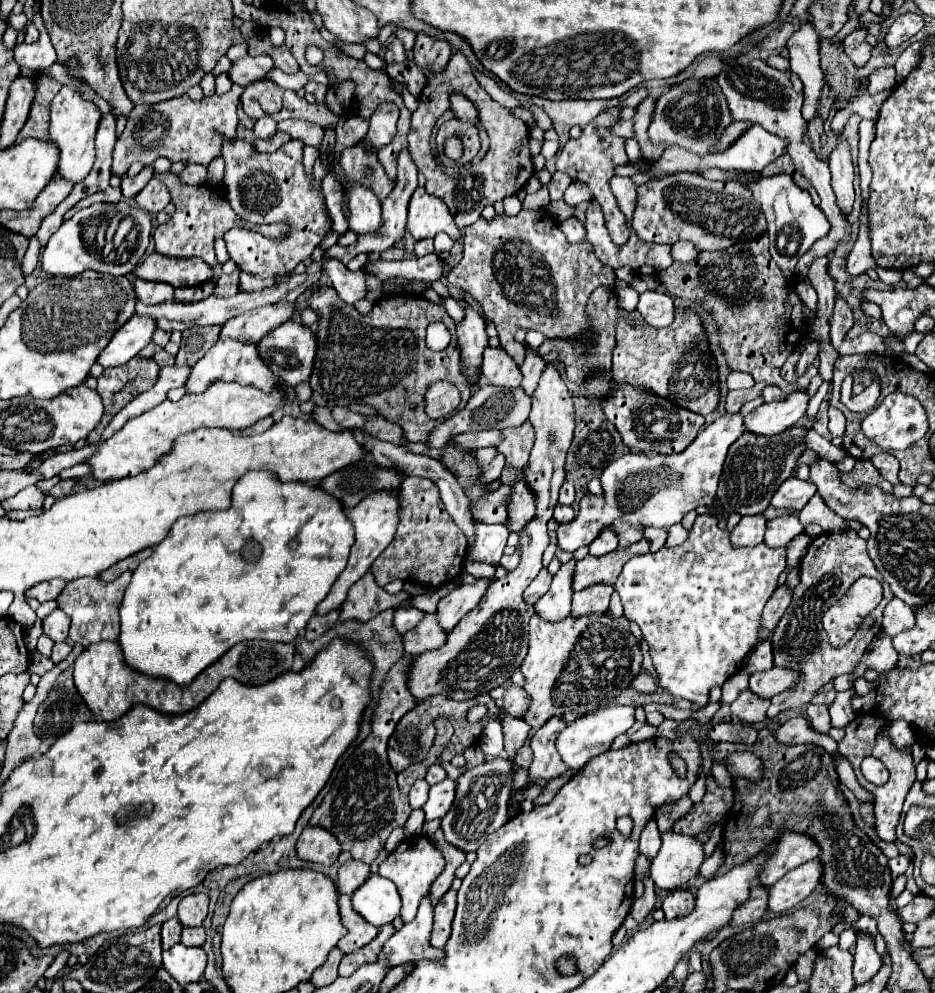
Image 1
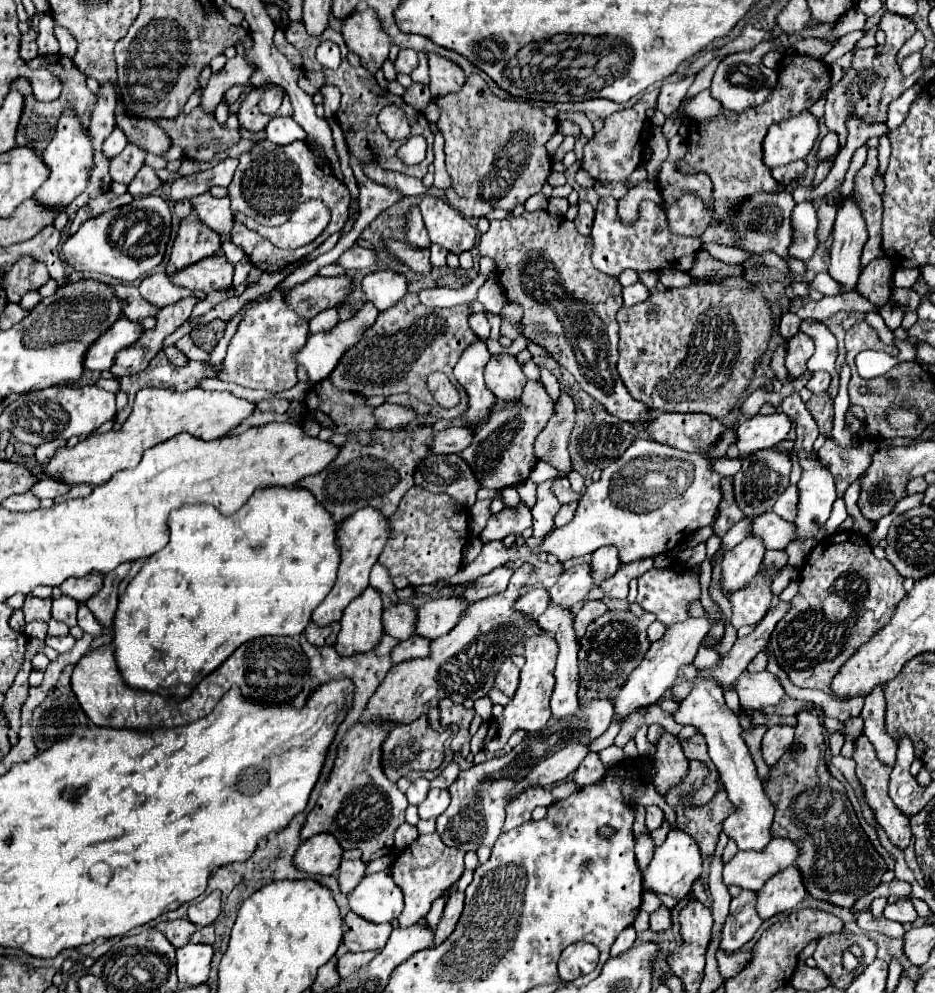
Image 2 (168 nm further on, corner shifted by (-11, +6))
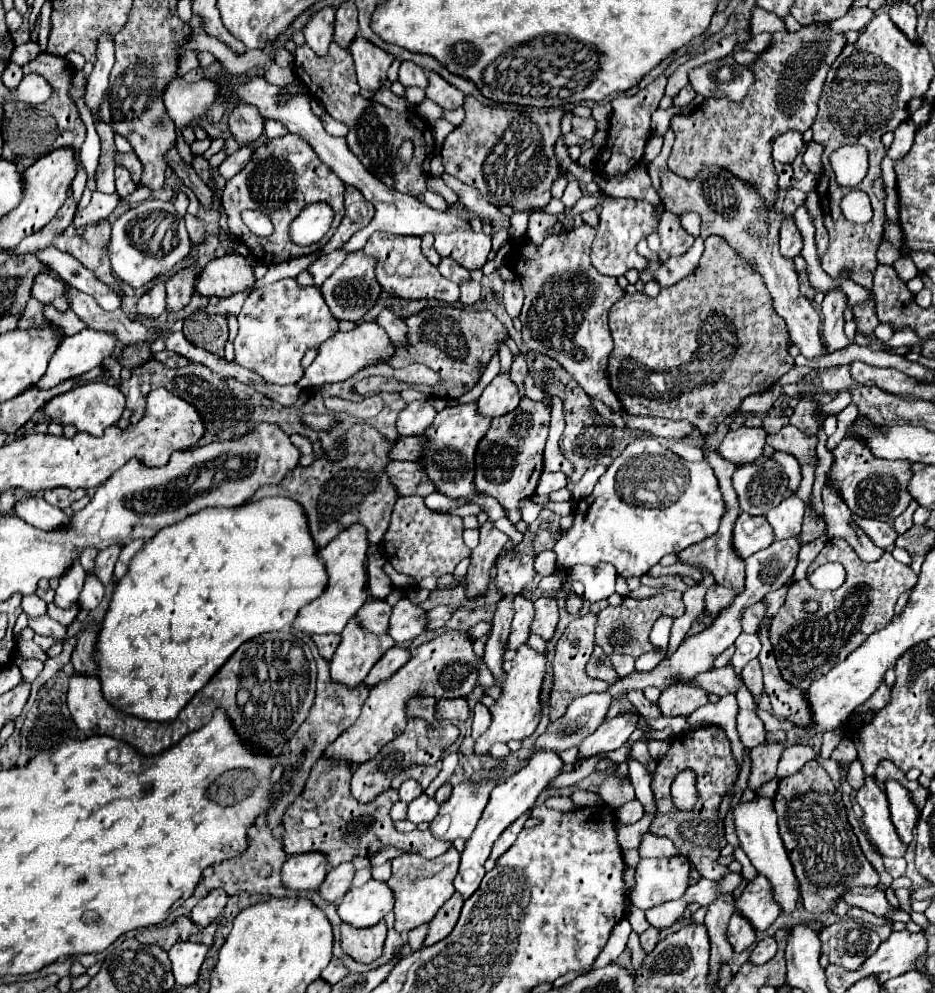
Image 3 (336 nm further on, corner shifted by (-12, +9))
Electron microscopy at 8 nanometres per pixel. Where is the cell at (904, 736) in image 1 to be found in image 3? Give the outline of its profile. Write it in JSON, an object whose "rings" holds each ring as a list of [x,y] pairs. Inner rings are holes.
{"rings":[[[887,781],[885,783],[887,787],[887,799],[889,799],[889,805],[891,805],[891,819],[893,819],[893,825],[899,833],[899,837],[903,839],[903,843],[911,843],[913,839],[913,829],[915,829],[915,823],[919,819],[919,807],[915,807],[915,801],[913,801],[913,795],[909,793],[909,789],[905,789],[901,783],[897,781]]]}

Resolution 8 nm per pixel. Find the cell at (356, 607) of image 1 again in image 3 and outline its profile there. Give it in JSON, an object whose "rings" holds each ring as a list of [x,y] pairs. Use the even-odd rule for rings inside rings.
{"rings":[[[351,617],[341,633],[341,643],[331,659],[333,681],[345,683],[349,687],[361,683],[371,667],[393,645],[395,641],[391,639],[391,635],[379,635],[375,641],[369,641],[367,631],[359,623],[359,619]]]}

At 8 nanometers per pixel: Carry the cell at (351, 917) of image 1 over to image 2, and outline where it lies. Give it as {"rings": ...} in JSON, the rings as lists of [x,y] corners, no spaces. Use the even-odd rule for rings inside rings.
{"rings":[[[348,912],[344,918],[344,944],[350,952],[380,950],[392,932],[390,924],[372,924]]]}

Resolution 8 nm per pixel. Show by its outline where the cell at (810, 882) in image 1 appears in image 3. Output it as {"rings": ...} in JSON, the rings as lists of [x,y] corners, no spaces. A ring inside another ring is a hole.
{"rings":[[[757,875],[753,881],[747,883],[743,895],[735,903],[737,911],[749,919],[749,923],[757,929],[763,931],[767,929],[779,911],[779,903],[775,903],[775,897],[771,895],[771,883],[763,879],[763,875]]]}

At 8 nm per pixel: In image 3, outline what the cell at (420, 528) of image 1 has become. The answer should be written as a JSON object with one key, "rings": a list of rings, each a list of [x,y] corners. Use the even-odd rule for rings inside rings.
{"rings":[[[419,495],[399,497],[393,509],[391,525],[387,535],[383,537],[383,551],[387,561],[399,571],[411,575],[415,581],[429,575],[445,575],[453,573],[455,565],[471,555],[471,549],[463,543],[463,519],[449,513],[439,513],[429,509]]]}

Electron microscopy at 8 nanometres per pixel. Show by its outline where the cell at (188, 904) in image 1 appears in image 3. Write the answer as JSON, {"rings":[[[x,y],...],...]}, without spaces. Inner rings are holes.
{"rings":[[[213,889],[207,897],[203,897],[191,911],[191,921],[199,927],[207,927],[225,907],[227,893],[223,889]]]}

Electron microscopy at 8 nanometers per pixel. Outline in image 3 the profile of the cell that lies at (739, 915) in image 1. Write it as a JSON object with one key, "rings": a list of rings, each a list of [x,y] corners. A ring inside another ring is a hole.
{"rings":[[[735,911],[735,915],[729,921],[729,927],[727,927],[727,939],[733,945],[733,951],[741,953],[755,943],[755,929],[747,923],[747,919],[743,919]]]}

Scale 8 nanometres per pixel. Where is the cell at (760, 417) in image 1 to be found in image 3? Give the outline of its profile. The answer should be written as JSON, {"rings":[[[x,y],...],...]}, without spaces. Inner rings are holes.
{"rings":[[[739,427],[737,431],[729,431],[725,441],[719,445],[719,453],[731,463],[749,463],[763,453],[767,443],[765,427]]]}

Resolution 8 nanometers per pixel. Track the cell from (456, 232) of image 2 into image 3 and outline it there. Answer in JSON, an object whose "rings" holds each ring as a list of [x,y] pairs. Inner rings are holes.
{"rings":[[[473,229],[435,233],[435,249],[439,255],[455,259],[465,269],[481,269],[491,251],[491,237]]]}

